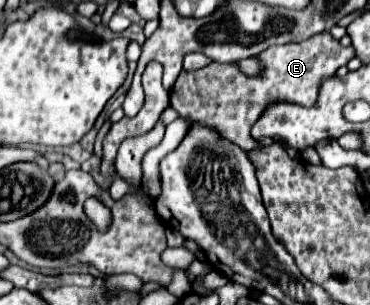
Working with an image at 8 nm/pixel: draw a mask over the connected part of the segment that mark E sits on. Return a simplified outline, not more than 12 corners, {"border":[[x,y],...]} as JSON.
{"border":[[330,33],[274,45],[266,67],[182,71],[170,105],[250,151],[270,101],[314,105],[354,55]]}

